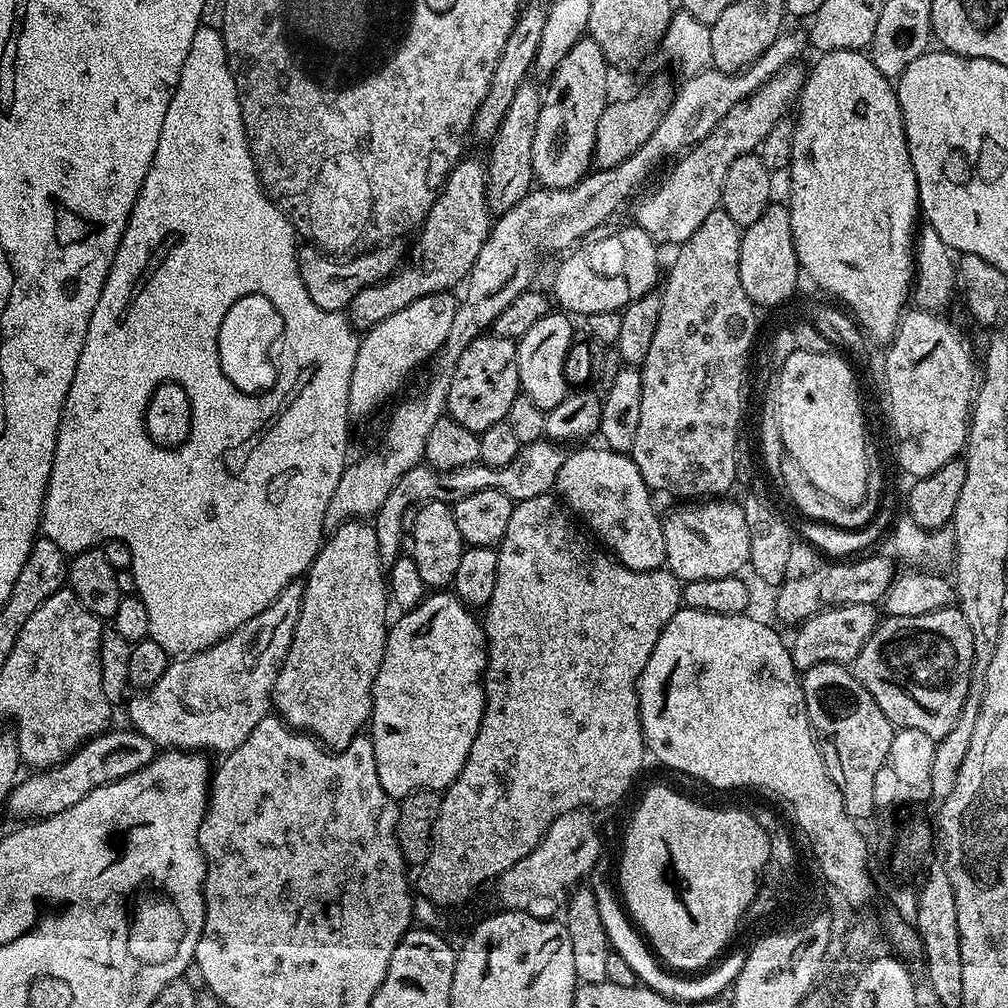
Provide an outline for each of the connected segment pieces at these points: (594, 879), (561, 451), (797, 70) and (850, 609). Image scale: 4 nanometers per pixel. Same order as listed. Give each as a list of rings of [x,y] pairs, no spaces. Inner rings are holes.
[[[602,854],[589,875],[589,883],[592,893],[595,894],[598,910],[601,913],[602,926],[606,929],[606,936],[611,942],[613,952],[621,955],[630,970],[634,970],[637,981],[652,992],[661,994],[667,1000],[682,1001],[685,1004],[695,1004],[698,1001],[710,1000],[719,997],[732,984],[745,965],[747,953],[745,951],[732,953],[720,966],[715,965],[710,971],[697,975],[698,978],[686,978],[684,974],[677,974],[666,969],[655,956],[645,937],[633,924],[628,916],[617,891],[606,880],[606,873],[610,870],[608,855]],[[718,966],[718,967],[717,967]]]
[[[545,438],[521,446],[511,462],[497,468],[477,462],[447,472],[431,468],[426,462],[416,464],[410,470],[406,470],[402,478],[398,478],[398,486],[394,486],[390,494],[386,494],[386,502],[382,502],[382,506],[371,521],[374,534],[378,538],[378,554],[381,562],[385,566],[390,566],[397,556],[401,555],[403,548],[400,547],[403,544],[405,547],[406,544],[406,529],[402,522],[402,514],[406,514],[408,508],[425,504],[428,500],[457,504],[462,502],[462,498],[470,498],[470,494],[478,494],[478,490],[502,490],[502,494],[506,494],[506,498],[510,498],[513,502],[547,496],[556,487],[558,470],[562,470],[565,455],[566,448],[563,443]]]
[[[799,63],[784,67],[754,94],[731,108],[726,113],[726,118],[722,118],[722,122],[718,122],[718,126],[714,126],[714,130],[710,130],[710,134],[706,134],[702,142],[685,151],[675,161],[677,164],[669,170],[668,176],[661,178],[660,185],[653,192],[646,193],[644,200],[635,201],[635,227],[646,230],[646,234],[650,234],[661,245],[679,246],[688,240],[690,234],[694,234],[694,230],[702,226],[710,210],[720,207],[722,182],[726,182],[726,170],[730,162],[753,155],[759,149],[762,138],[770,134],[770,126],[789,115],[799,101],[807,76],[805,69],[800,67]]]
[[[836,604],[825,607],[801,620],[795,629],[796,637],[790,640],[792,661],[797,670],[813,668],[819,664],[847,665],[866,646],[870,634],[879,626],[882,612],[876,604]]]

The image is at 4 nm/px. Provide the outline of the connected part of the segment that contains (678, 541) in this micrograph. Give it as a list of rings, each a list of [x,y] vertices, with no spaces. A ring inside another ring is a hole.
[[[708,498],[703,502],[688,502],[685,508],[676,508],[663,517],[664,559],[667,571],[673,572],[682,582],[698,578],[722,578],[735,576],[750,558],[750,530],[746,526],[746,514],[739,503],[731,504],[728,498]]]

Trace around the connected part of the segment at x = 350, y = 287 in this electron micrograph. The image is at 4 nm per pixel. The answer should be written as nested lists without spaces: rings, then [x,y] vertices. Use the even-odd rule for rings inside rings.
[[[388,242],[383,246],[376,246],[356,254],[361,256],[337,258],[335,255],[325,254],[311,243],[301,243],[296,250],[296,261],[298,274],[302,274],[302,286],[306,286],[306,294],[310,294],[314,306],[322,306],[322,310],[327,312],[344,312],[363,288],[387,280],[397,268],[401,267],[402,255],[400,256],[396,246],[395,243]]]

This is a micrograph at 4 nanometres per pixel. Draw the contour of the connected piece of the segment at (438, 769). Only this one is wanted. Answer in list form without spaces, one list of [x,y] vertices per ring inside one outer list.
[[[436,590],[425,595],[423,602],[414,610],[397,615],[391,621],[388,630],[388,641],[384,647],[382,666],[374,678],[372,687],[372,714],[370,717],[370,739],[374,746],[374,762],[378,766],[378,782],[382,782],[382,790],[394,798],[403,798],[412,792],[420,792],[428,788],[431,792],[440,792],[458,778],[462,766],[466,766],[466,758],[470,748],[474,746],[474,738],[478,728],[482,726],[484,713],[484,670],[488,666],[488,642],[484,639],[484,626],[478,619],[477,613],[463,604],[455,594],[448,590]]]

